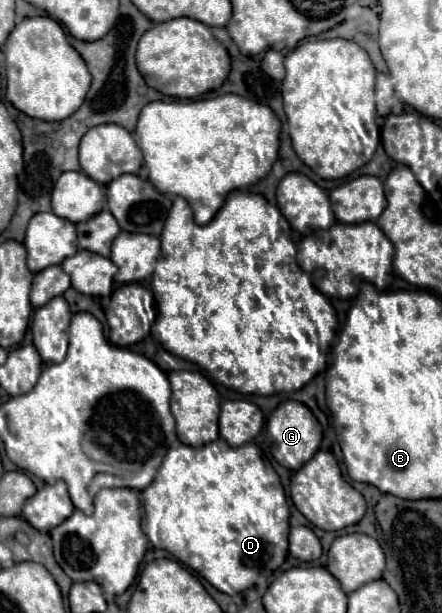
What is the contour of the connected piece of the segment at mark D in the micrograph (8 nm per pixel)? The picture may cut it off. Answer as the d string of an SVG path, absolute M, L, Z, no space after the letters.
M216 439L208 445L202 445L202 447L188 447L188 445L178 445L174 449L170 449L166 455L164 455L164 461L152 481L150 487L146 487L142 491L142 505L144 505L144 513L146 513L146 523L144 523L144 533L148 535L148 539L152 541L154 547L158 549L164 549L168 551L170 555L174 555L180 563L188 565L192 571L196 571L200 577L204 577L210 585L214 585L218 591L222 593L228 593L228 595L234 595L234 593L240 593L240 591L246 591L248 587L254 587L260 583L268 583L270 575L284 563L286 559L286 553L288 553L288 517L290 517L290 511L288 511L288 503L286 503L286 493L284 493L284 487L280 483L280 477L278 473L266 465L264 457L262 457L262 451L254 445L254 443L246 443L242 447L230 447L224 439Z

